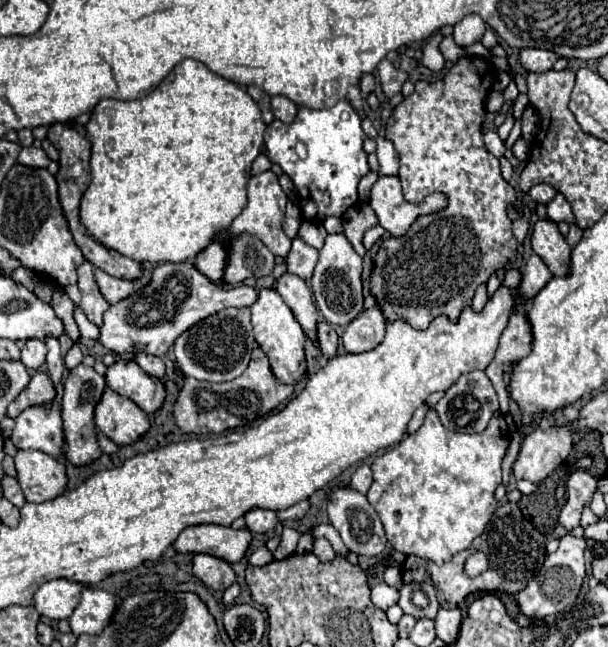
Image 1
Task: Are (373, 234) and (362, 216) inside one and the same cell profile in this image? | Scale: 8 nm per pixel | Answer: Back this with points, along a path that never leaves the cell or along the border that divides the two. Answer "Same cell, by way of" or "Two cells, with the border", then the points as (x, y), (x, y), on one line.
Two cells, with the border (367, 251), (363, 243), (364, 234), (370, 228), (379, 225)

